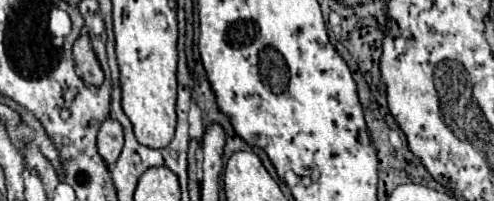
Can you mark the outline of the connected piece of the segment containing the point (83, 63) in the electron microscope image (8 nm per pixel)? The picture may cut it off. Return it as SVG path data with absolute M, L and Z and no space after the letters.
M82 33L76 41L74 41L74 61L76 61L76 67L80 69L82 73L82 79L86 83L92 83L96 87L102 85L104 81L104 73L100 69L100 63L96 59L96 53L92 49L92 43L90 43L90 35L88 33Z

